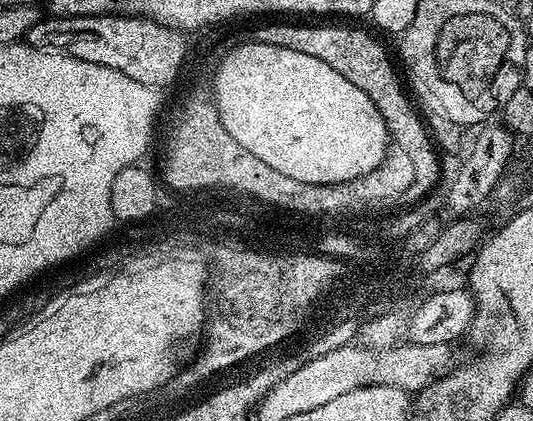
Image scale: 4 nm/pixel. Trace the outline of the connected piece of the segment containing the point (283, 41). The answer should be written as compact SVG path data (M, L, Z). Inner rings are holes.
M343 22L335 23L339 24L263 24L252 30L250 39L257 44L272 44L285 50L297 50L301 54L313 54L313 58L321 58L321 62L333 66L337 74L349 78L353 86L369 94L383 115L387 128L395 128L395 132L399 132L399 144L407 148L407 156L415 160L415 172L419 172L419 176L423 176L423 184L427 184L427 180L435 178L437 148L408 89L399 81L386 50L369 33L359 28L346 28Z

